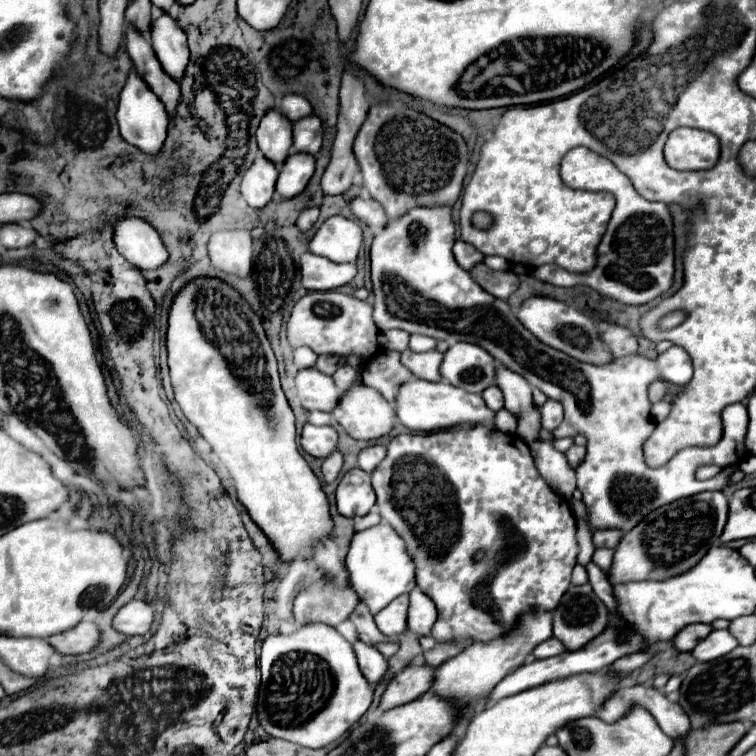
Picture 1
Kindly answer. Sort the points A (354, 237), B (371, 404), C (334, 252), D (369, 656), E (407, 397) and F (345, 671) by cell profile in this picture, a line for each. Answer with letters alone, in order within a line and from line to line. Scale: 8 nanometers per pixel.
A C
B
D
E
F

